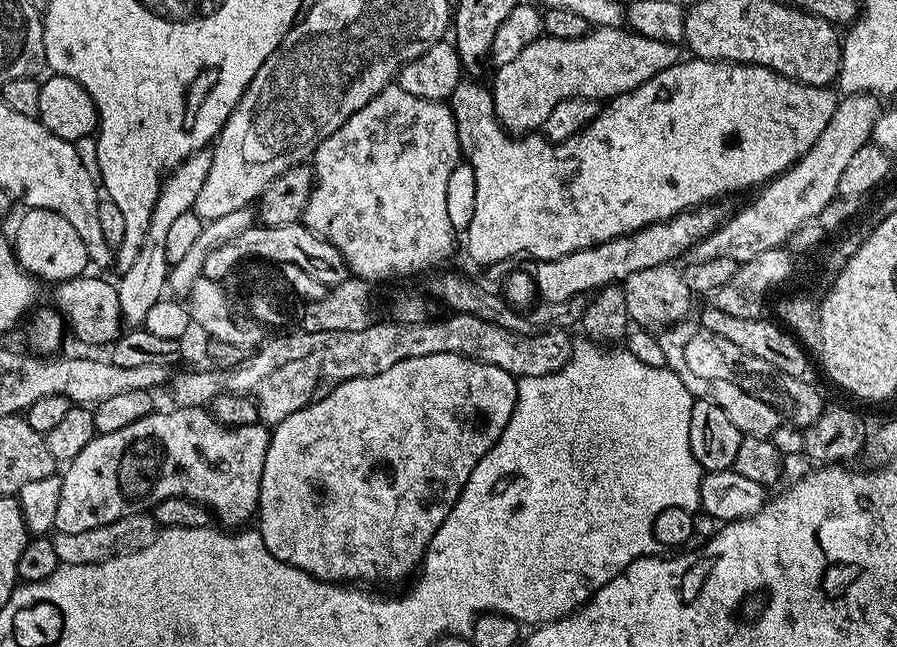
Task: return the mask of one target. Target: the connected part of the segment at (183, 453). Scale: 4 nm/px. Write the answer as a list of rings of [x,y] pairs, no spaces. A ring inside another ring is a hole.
[[[177,406],[170,407],[169,412],[160,412],[153,410],[146,418],[138,418],[138,422],[133,422],[131,426],[125,426],[123,430],[114,430],[114,434],[98,434],[90,442],[86,442],[85,448],[79,452],[78,458],[71,460],[63,469],[60,481],[62,482],[62,498],[58,498],[58,514],[54,514],[56,523],[56,532],[65,532],[66,534],[78,534],[81,530],[94,530],[94,526],[106,526],[118,522],[118,518],[133,516],[139,512],[148,512],[155,509],[162,498],[174,498],[175,496],[184,496],[187,500],[193,500],[203,504],[213,517],[221,520],[219,523],[225,529],[236,530],[248,519],[257,515],[260,507],[260,483],[262,482],[262,466],[266,466],[266,450],[268,449],[269,429],[263,423],[247,424],[237,428],[227,428],[225,424],[220,424],[212,417],[211,411],[207,407],[181,408]]]

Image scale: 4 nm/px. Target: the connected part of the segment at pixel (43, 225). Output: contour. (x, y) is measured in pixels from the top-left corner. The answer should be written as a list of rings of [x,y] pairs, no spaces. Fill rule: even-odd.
[[[29,208],[23,214],[25,216],[16,228],[16,240],[14,236],[14,251],[16,260],[29,276],[40,282],[59,282],[85,275],[87,268],[84,267],[89,267],[90,264],[86,246],[82,246],[82,238],[78,238],[74,226],[70,226],[62,214],[41,208]]]

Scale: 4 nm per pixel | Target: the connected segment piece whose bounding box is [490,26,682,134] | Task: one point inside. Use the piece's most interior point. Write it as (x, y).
(606, 62)

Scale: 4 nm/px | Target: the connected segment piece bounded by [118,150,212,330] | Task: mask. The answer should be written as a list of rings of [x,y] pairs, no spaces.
[[[208,150],[195,152],[165,175],[158,198],[154,202],[154,212],[150,214],[150,226],[144,232],[142,246],[135,249],[134,266],[126,270],[118,280],[118,302],[120,303],[120,319],[129,329],[136,330],[141,327],[146,318],[157,307],[160,295],[166,292],[170,265],[166,258],[166,234],[170,226],[182,214],[192,211],[194,198],[202,190],[206,182],[206,174],[210,172],[212,153]]]

